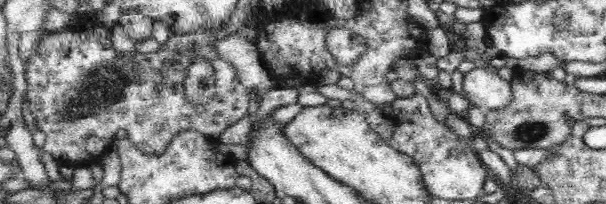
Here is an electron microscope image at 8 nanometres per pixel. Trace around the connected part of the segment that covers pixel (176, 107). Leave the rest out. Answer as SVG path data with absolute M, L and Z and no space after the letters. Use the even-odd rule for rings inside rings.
M98 19L87 20L84 28L77 30L43 34L24 64L27 87L22 95L33 120L37 122L36 126L39 126L41 132L45 134L41 150L51 154L58 162L76 165L89 163L95 156L105 153L114 139L115 132L120 128L126 130L129 140L139 150L155 156L161 156L177 134L189 130L217 141L224 128L228 128L247 114L250 99L250 89L237 82L235 69L227 62L217 59L215 52L211 51L212 44L217 42L213 36L221 30L223 26L204 28L201 33L182 35L170 33L169 39L161 45L156 54L141 55L136 52L135 57L121 57L115 53L111 30L103 26ZM198 57L205 59L214 70L216 92L206 103L193 103L185 95L183 84L187 68Z

